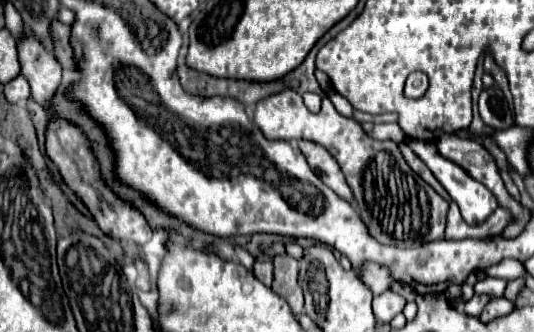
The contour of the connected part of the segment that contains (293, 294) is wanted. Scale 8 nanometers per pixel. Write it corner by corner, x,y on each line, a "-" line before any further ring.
274,255
274,283
272,289
284,297
292,311
298,315
304,307
302,289
298,285
298,261
294,261
288,255

